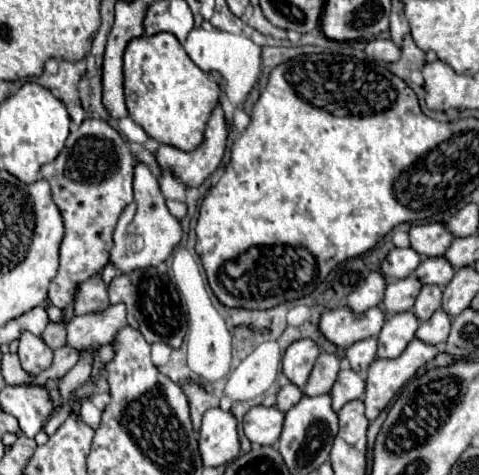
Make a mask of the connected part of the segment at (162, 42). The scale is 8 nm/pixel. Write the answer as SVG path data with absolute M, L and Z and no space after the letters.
M169 32L135 38L125 50L125 102L129 116L159 144L183 152L195 150L203 140L213 108L219 104L219 94L215 76L197 68Z

